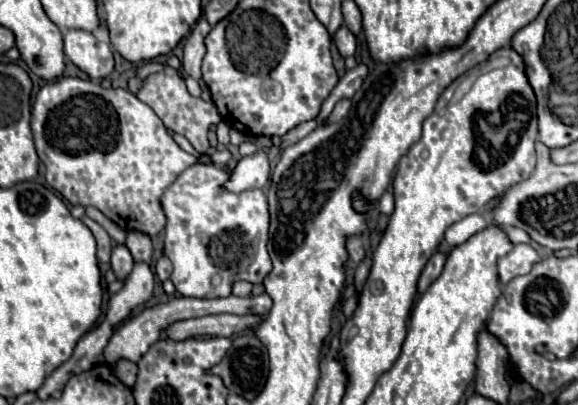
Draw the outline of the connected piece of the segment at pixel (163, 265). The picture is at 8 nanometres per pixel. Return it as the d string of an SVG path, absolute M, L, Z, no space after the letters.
M162 255L156 263L156 275L158 275L160 281L166 281L170 277L170 273L172 273L172 263L168 261L166 255Z

